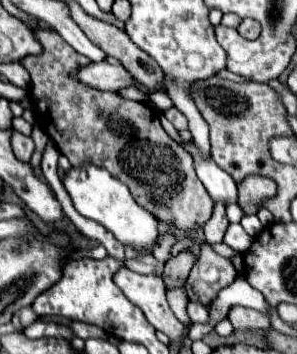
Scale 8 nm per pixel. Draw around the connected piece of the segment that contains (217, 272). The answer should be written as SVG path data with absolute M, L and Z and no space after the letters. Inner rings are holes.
M203 245L199 259L189 273L185 289L191 301L209 305L209 301L223 287L227 287L235 277L237 277L237 271L233 269L231 261L211 251L209 245Z

